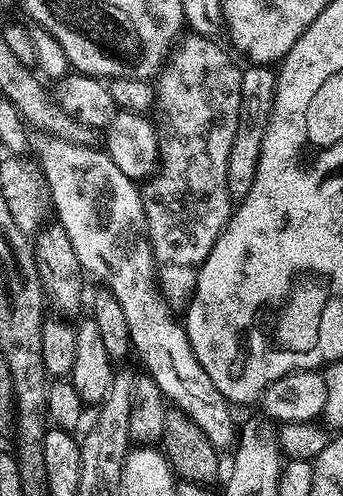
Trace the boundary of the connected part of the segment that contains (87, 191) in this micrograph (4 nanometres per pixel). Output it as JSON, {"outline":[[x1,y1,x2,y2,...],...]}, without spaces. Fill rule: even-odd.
{"outline":[[31,132,28,137,28,149,42,167,42,174,50,188,50,204,57,224,68,235,72,242,72,251,76,251,76,259,83,270,86,269,99,281,99,286,105,287,120,303,124,311,124,319,128,319,128,331,133,352,138,353,142,360,141,368,150,374,150,378,160,387,163,397,177,412,187,413,208,435,208,443,212,443,219,451,229,450,236,441,236,421,230,414,231,402,208,379,208,371,200,367,190,340,181,320,170,314,171,302,166,300,166,294,160,288,158,274,154,263,154,249,150,246,150,232,146,229,146,212,142,202,139,186,131,177,124,175,116,163,101,148,86,145,72,145,62,139,56,139,47,133]]}

